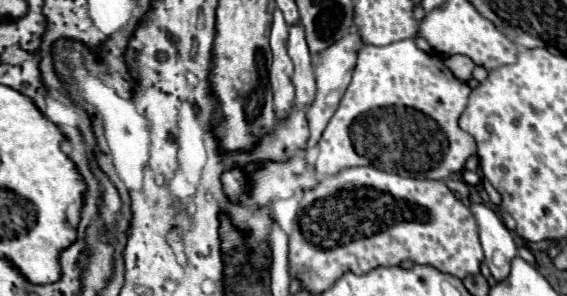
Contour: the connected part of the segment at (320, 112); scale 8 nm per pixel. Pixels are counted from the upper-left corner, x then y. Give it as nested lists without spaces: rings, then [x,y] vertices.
[[[356,33],[346,35],[344,39],[340,39],[340,43],[332,43],[332,47],[328,47],[328,51],[324,51],[324,55],[320,55],[320,63],[314,63],[314,73],[316,73],[316,99],[312,103],[312,107],[308,107],[306,117],[310,123],[310,141],[308,147],[314,147],[324,131],[324,127],[328,125],[328,119],[336,113],[336,107],[348,87],[348,79],[352,77],[352,67],[356,63],[356,51],[362,47],[360,39],[356,39]]]

